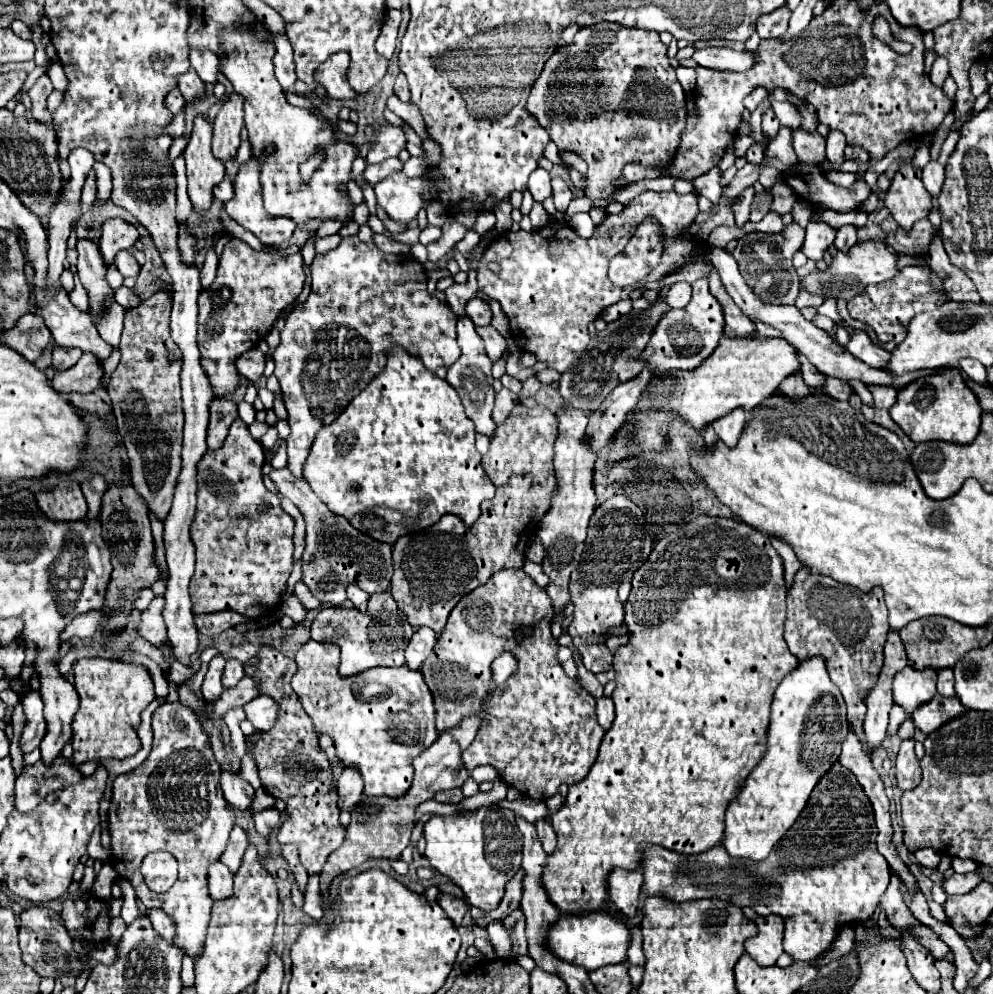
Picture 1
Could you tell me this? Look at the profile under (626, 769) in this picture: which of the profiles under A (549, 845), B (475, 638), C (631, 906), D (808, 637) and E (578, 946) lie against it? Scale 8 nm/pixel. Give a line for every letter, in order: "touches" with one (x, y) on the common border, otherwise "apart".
A: touches (556, 836)
B: touches (593, 763)
C: touches (610, 872)
D: touches (783, 628)
E: touches (581, 913)

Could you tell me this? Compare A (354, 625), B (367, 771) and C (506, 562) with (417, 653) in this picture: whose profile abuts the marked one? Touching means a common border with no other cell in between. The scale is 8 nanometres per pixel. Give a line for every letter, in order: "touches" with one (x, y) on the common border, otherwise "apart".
A: touches (407, 645)
B: touches (411, 668)
C: touches (428, 627)

